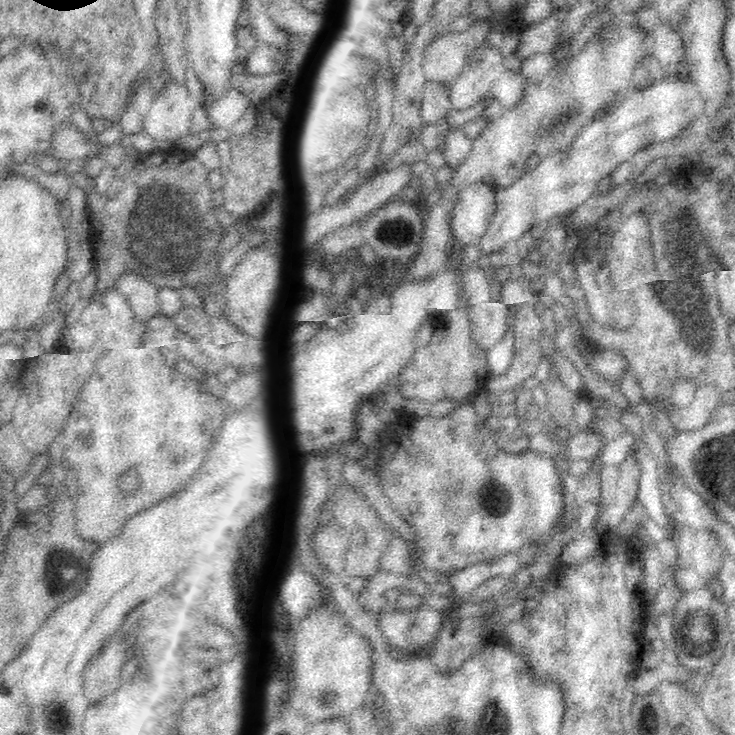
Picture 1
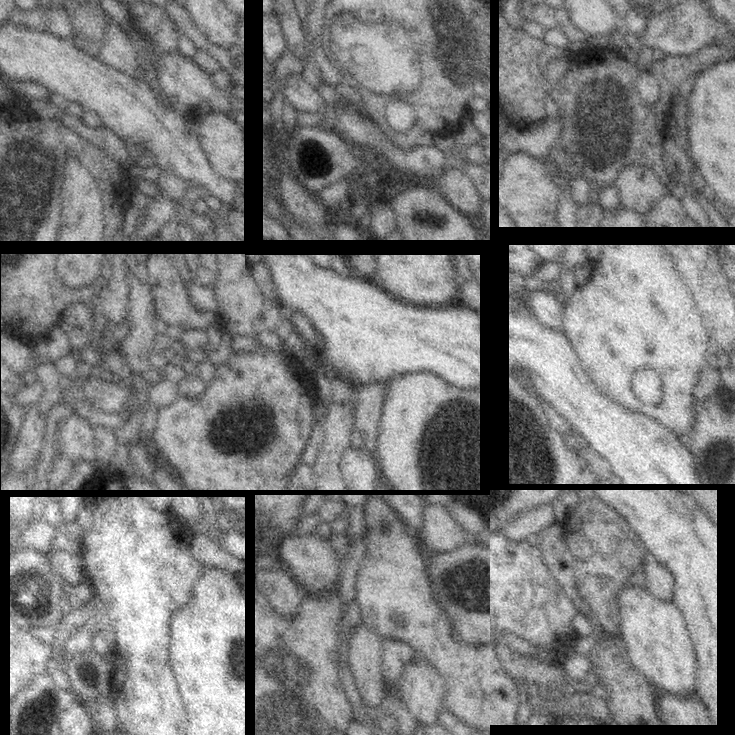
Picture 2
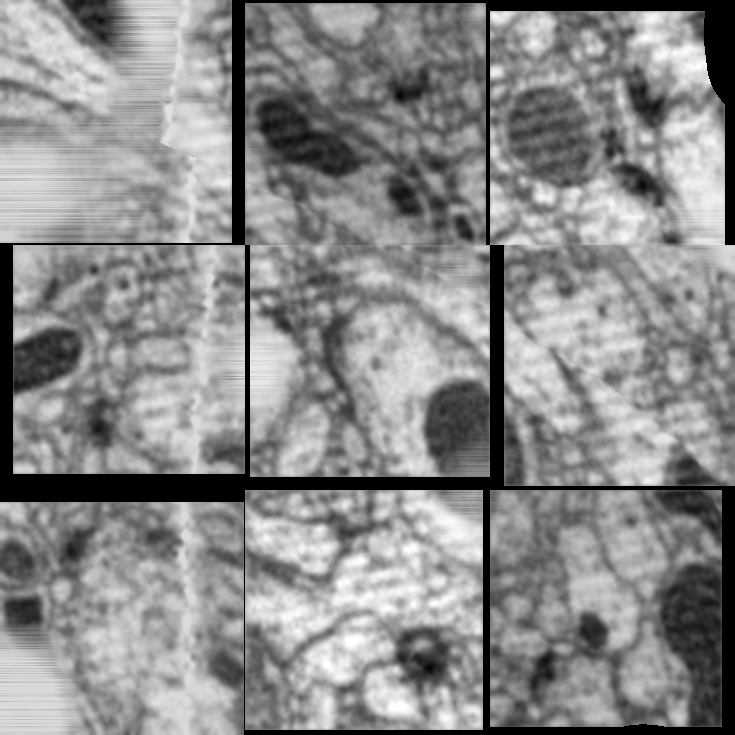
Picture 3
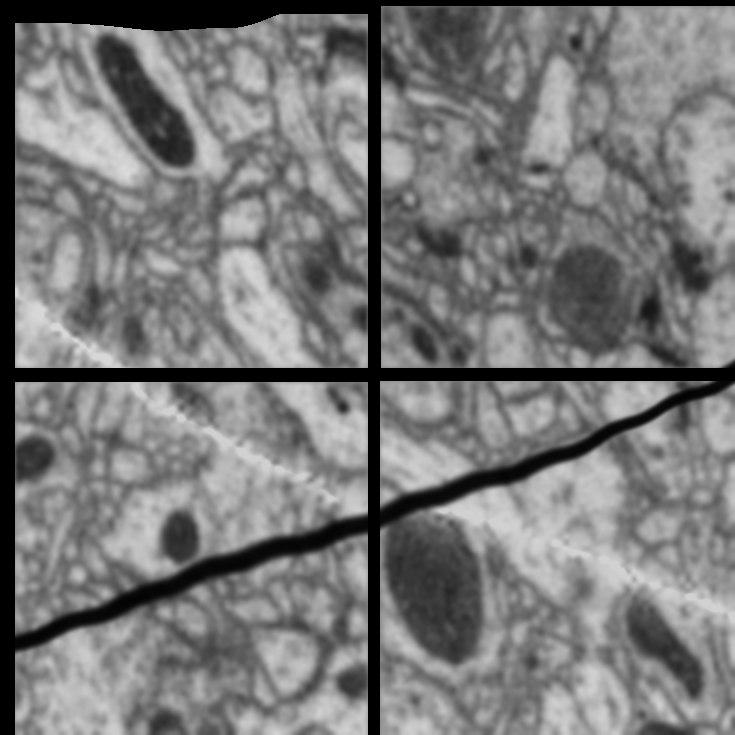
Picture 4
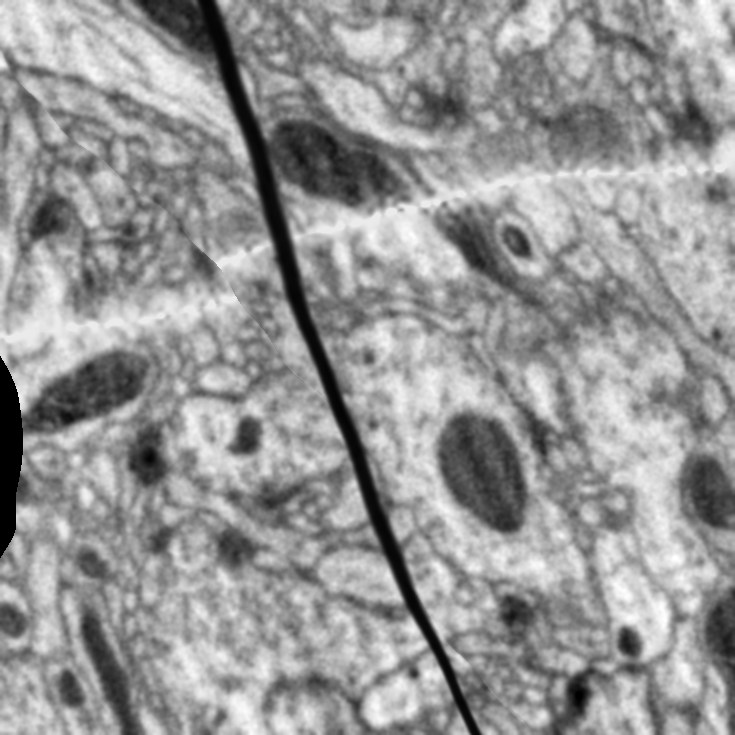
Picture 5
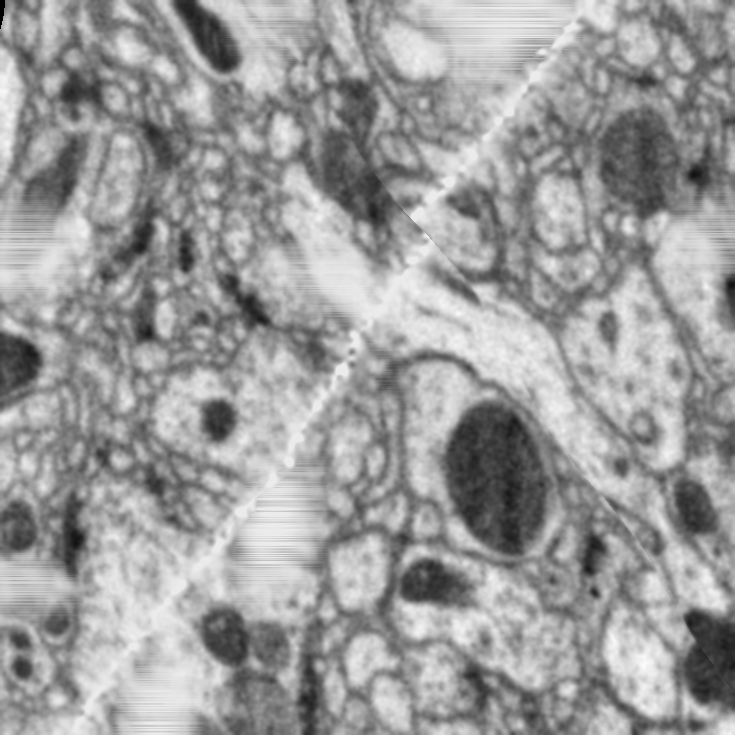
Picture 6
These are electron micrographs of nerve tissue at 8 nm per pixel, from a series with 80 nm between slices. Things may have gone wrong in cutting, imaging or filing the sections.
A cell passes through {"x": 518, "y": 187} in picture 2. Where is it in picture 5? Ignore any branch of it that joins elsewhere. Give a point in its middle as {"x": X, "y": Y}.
{"x": 555, "y": 223}

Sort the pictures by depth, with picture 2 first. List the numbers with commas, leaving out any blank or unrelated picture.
2, 1, 6, 4, 3, 5

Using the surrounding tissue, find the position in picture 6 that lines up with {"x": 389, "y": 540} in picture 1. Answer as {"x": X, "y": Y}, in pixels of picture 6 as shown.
{"x": 331, "y": 441}

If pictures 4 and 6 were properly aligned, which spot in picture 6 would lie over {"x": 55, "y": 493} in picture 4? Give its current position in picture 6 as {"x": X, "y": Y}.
{"x": 88, "y": 389}

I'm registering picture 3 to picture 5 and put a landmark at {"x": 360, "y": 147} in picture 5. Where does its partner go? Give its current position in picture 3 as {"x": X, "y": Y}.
{"x": 334, "y": 122}

